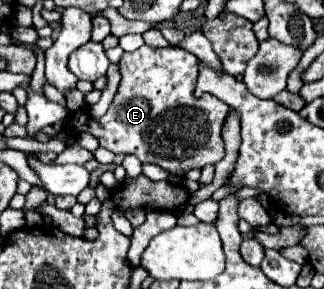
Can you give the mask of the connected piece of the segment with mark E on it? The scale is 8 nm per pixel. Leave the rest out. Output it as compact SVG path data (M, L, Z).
M142 45L140 49L132 53L124 53L120 61L120 75L122 81L118 85L118 93L108 109L108 113L102 119L92 119L88 117L88 111L78 109L72 119L68 119L66 131L72 131L74 135L88 131L94 137L98 137L100 147L112 151L112 153L122 153L122 155L136 155L142 163L156 163L164 167L166 171L180 175L188 173L190 169L202 169L204 165L216 165L224 157L224 141L222 141L222 123L228 115L228 105L216 99L214 95L200 95L196 97L196 73L200 71L198 59L180 49L180 47L150 47Z

